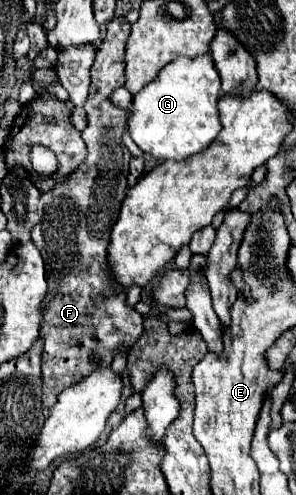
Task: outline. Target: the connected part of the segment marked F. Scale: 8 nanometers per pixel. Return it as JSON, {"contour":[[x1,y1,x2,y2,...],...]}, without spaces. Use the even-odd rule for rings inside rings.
{"contour":[[114,17,114,19,108,23,108,33,106,33,106,37,104,37,104,41,102,41,102,45,100,45,100,49,98,49,98,53,96,53,96,59,94,59,92,69,90,69,90,71,92,71,92,85,90,85,88,99,86,99,86,103,84,103,86,121,88,121,86,129,82,131,82,139,84,139,84,143,86,143,86,147,88,147,86,161,84,161,76,171,72,171,62,183,54,185,54,187,52,187,50,191,46,191,46,193,40,193,38,211,42,213,42,219,40,219,40,223,34,225,34,229,32,229,32,241,34,241,36,247,40,249,40,255,42,255,44,265,46,265,46,281,48,281,48,293,46,293,46,297,44,297,44,301,42,301,42,323,40,323,40,337,42,337,42,341,44,341,44,349,42,349,42,385,60,385,60,391,62,391,62,385,64,385,64,387,66,387,66,385,74,385,74,383,78,383,84,375,92,373,96,367,104,365,106,361,112,361,112,355,114,355,116,351,120,351,120,349,126,347,126,345,134,345,134,341,136,341,138,335,142,333,142,321,144,321,144,317,142,317,138,311,126,307,126,295,124,295,124,293,114,295,114,297,108,297,108,299,100,295,100,293,110,285,110,275,108,275,108,267,106,267,106,245,108,245,108,239,110,239,110,229,112,229,112,225,114,225,116,219,118,219,118,211,120,211,122,199,124,199,126,189,128,189,126,177,128,177,130,151,128,151,126,145,122,143,122,131,124,131,124,125,126,125,126,111,124,111,124,109,116,109,114,105,110,105,110,103,106,101,108,95,110,95,114,89,118,89,118,87,124,85,124,45,126,45,128,33,130,33,130,25,128,25,128,21,126,21,124,17],[92,353,102,353,102,359,100,359,98,363,94,363,94,361,90,359]]}

